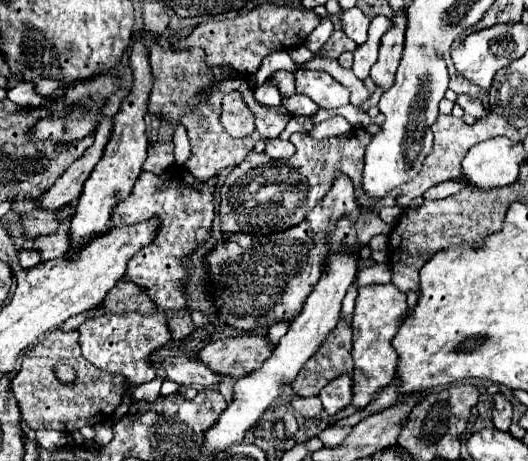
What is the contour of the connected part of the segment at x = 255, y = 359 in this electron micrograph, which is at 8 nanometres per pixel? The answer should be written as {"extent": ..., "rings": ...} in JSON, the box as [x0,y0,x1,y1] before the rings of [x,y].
{"extent":[197,334,275,378],"rings":[[[243,334],[207,342],[205,348],[199,352],[197,360],[203,360],[205,366],[221,376],[243,378],[249,376],[253,370],[261,368],[261,364],[271,356],[273,348],[275,346],[269,344],[267,336]]]}

